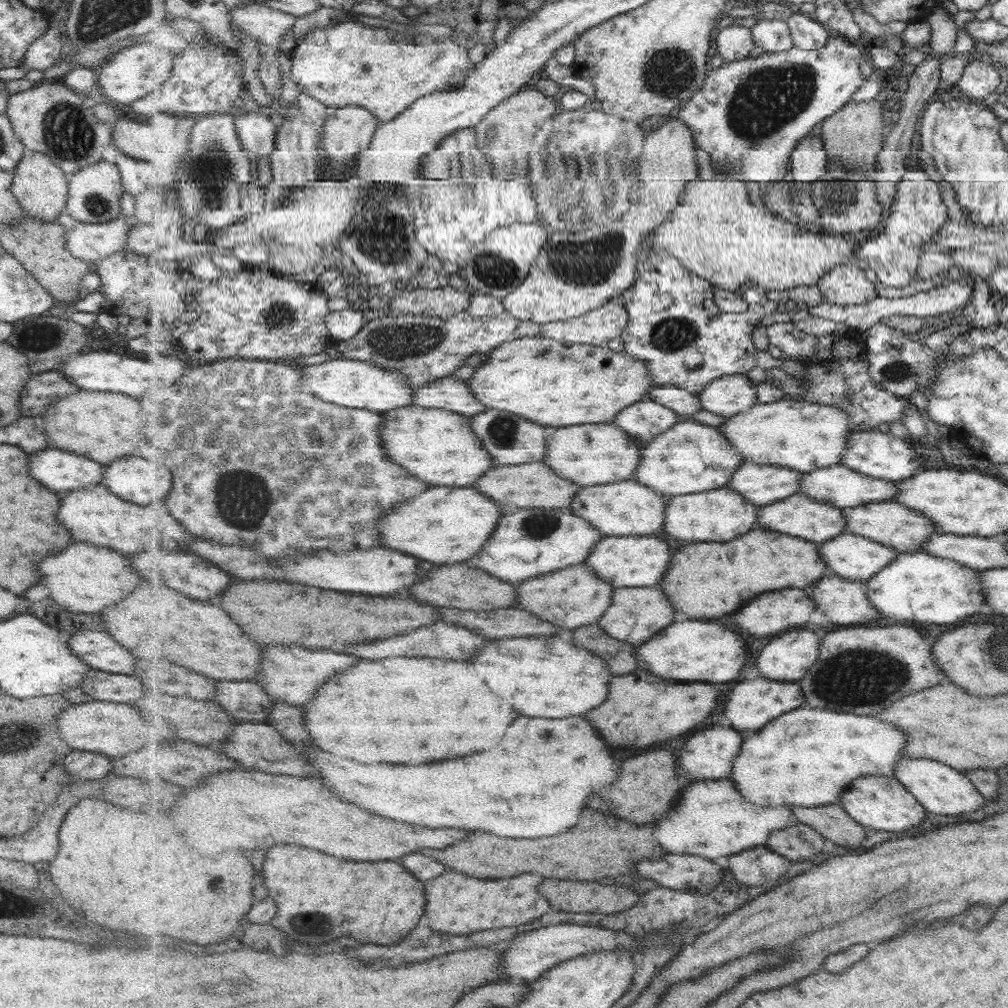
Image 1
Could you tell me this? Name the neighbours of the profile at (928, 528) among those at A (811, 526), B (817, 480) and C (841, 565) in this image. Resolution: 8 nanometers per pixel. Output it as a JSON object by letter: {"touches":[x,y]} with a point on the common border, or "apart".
{"A":{"touches":[846,521]},"B":{"touches":[868,503]},"C":{"touches":[874,540]}}

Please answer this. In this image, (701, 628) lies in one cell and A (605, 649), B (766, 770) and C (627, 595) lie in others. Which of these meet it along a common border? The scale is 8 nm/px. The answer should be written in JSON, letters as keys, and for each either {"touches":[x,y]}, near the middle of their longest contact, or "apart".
{"A":{"touches":[637,657]},"B":"apart","C":{"touches":[656,634]}}

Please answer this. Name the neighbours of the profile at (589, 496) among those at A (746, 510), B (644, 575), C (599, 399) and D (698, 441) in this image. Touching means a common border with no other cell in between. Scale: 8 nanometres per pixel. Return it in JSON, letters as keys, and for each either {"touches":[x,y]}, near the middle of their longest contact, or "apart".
{"A":{"touches":[665,510]},"B":{"touches":[628,535]},"C":"apart","D":{"touches":[651,487]}}

